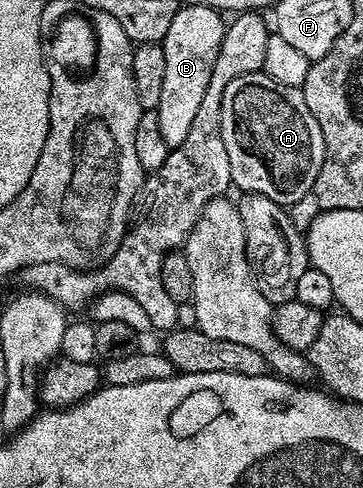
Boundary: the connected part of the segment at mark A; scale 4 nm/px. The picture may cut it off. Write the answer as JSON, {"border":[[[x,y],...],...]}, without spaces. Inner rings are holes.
{"border":[[[263,71],[244,74],[228,82],[228,90],[224,90],[222,112],[230,114],[230,106],[234,106],[236,114],[250,124],[272,166],[276,184],[280,186],[276,188],[278,204],[291,206],[300,203],[305,196],[307,199],[314,191],[326,147],[324,134],[320,134],[320,122],[312,118],[312,110],[308,110],[308,102],[304,102],[302,89],[284,86],[268,78]]]}

